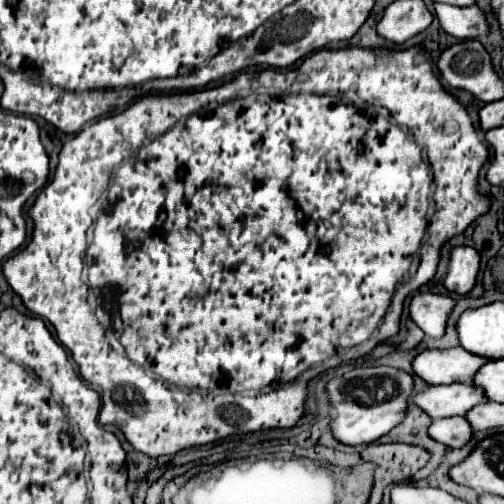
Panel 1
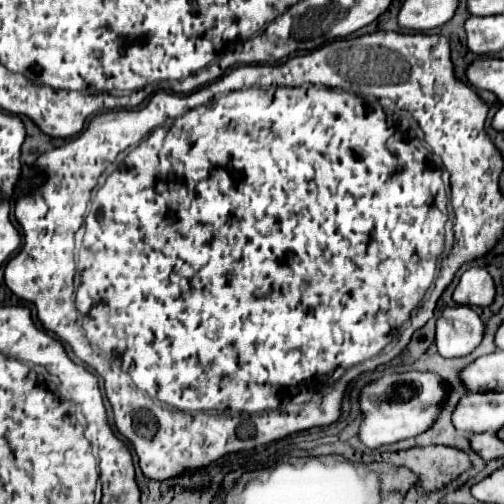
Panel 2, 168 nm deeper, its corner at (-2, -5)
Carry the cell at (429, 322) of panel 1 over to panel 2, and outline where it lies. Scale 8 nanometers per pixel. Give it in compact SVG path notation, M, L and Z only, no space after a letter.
M466 305L444 309L436 323L436 347L442 357L464 357L484 339L484 321Z

